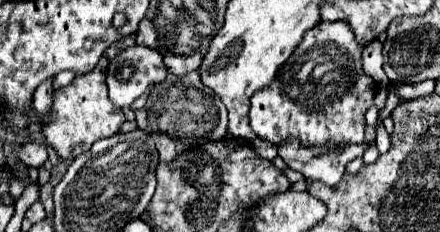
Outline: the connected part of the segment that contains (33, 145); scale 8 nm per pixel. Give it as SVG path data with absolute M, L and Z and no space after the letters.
M24 142L22 148L18 150L18 158L26 164L26 166L42 166L48 160L48 152L46 146L38 144L38 142Z

